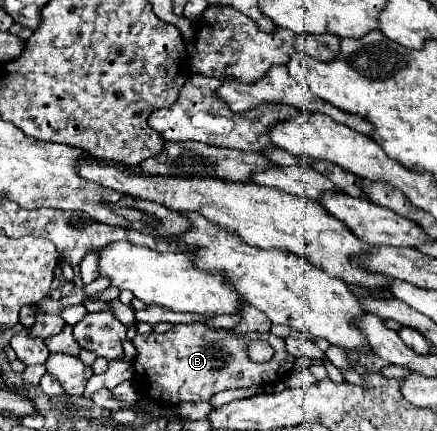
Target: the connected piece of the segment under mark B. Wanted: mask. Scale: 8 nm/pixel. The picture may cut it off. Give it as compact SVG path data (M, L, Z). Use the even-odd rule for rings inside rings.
M205 323L175 325L167 333L135 335L133 345L137 354L133 369L137 389L149 399L179 405L183 401L209 401L211 395L225 389L283 381L295 363L295 357L287 351L285 341L281 337L275 337L273 333L261 333L261 339L273 347L275 355L267 363L255 363L247 355L251 337L251 333L235 335L231 329L213 329Z

